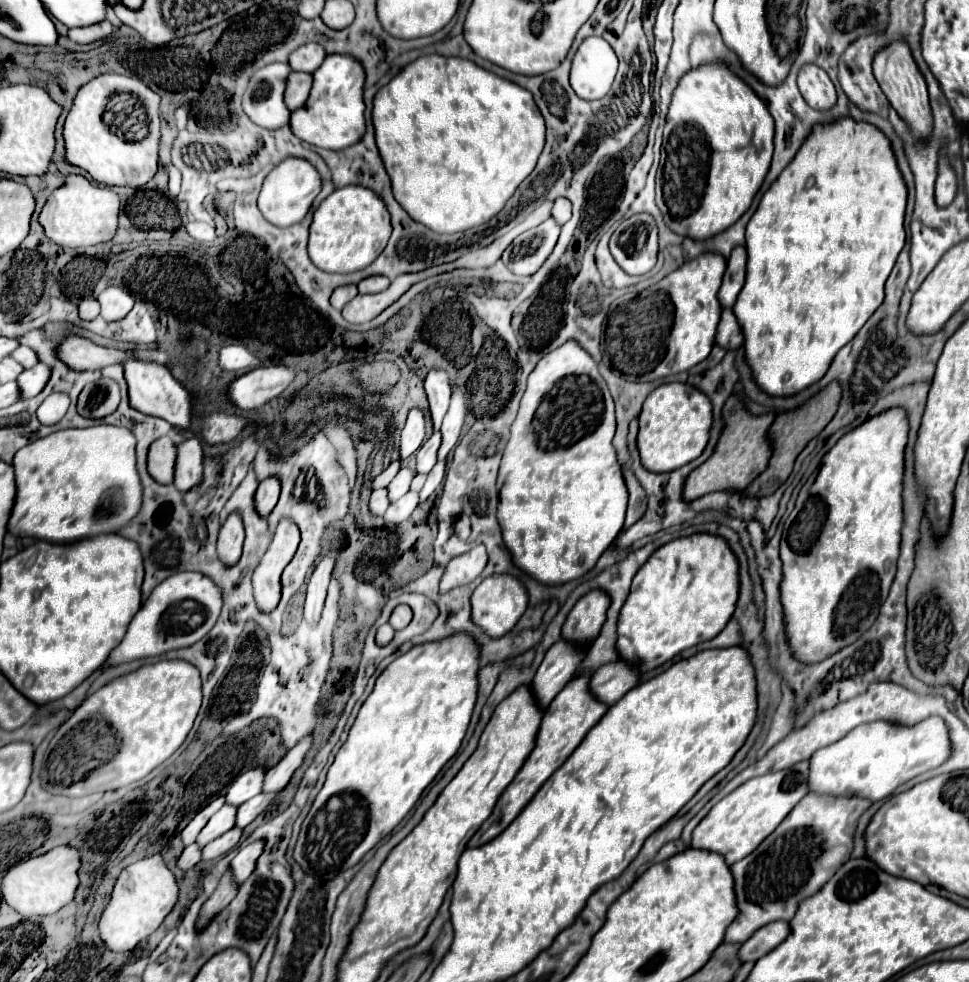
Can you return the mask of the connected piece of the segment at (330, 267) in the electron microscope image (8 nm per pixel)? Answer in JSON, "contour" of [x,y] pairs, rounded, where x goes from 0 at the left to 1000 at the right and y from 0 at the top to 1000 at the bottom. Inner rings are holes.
{"contour":[[[355,189],[345,193],[324,216],[320,230],[318,259],[326,273],[334,277],[359,279],[378,273],[392,261],[402,242],[402,216],[396,204],[382,191]]]}

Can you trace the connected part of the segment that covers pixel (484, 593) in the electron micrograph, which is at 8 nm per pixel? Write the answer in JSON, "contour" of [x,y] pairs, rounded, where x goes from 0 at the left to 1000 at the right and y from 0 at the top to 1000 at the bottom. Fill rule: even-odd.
{"contour":[[[508,585],[497,591],[497,595],[489,601],[487,605],[487,631],[506,648],[514,650],[526,644],[535,629],[543,623],[545,619],[545,603],[541,595],[524,585]]]}

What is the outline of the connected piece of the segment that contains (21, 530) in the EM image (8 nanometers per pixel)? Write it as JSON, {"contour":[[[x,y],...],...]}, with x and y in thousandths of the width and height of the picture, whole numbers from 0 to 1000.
{"contour":[[[95,434],[60,438],[47,446],[41,446],[14,464],[17,479],[17,511],[8,532],[8,542],[14,546],[33,546],[47,552],[68,554],[85,548],[122,542],[144,519],[144,487],[140,481],[140,448],[132,436],[124,434]]]}

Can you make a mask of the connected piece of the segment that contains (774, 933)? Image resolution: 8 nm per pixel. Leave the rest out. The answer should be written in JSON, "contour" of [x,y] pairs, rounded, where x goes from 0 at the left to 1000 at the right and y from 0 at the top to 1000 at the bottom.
{"contour":[[[797,939],[784,945],[776,955],[772,955],[764,965],[764,978],[766,980],[780,980],[793,969],[797,969],[811,953],[815,951],[813,939]]]}

